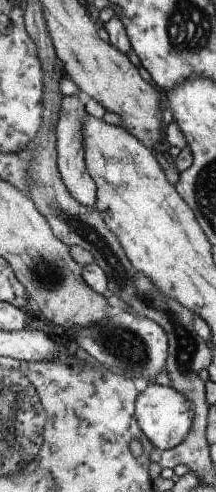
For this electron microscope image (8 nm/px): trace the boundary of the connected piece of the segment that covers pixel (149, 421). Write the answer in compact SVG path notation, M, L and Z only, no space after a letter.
M149 384L143 392L139 393L135 411L141 430L159 450L166 451L180 445L192 430L192 406L181 391L171 386Z

